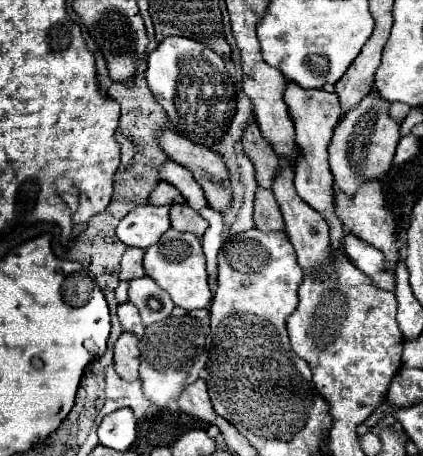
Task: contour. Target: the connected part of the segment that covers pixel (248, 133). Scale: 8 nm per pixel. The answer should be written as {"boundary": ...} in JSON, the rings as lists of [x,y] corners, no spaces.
{"boundary":[[[255,116],[249,118],[249,124],[243,132],[241,142],[243,142],[243,152],[249,156],[249,160],[255,166],[255,176],[259,186],[271,188],[273,176],[277,172],[277,154],[273,152],[269,142],[263,138]]]}

